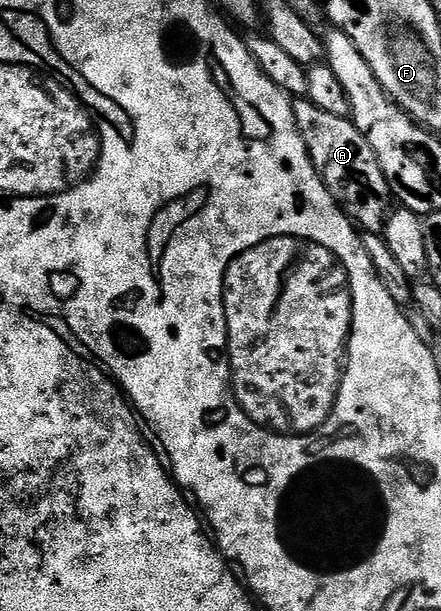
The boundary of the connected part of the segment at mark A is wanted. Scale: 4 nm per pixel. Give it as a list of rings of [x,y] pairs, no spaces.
[[[293,100],[292,110],[298,131],[302,135],[302,143],[306,143],[306,151],[312,160],[312,166],[319,171],[336,204],[361,230],[380,233],[393,208],[394,198],[386,183],[386,175],[382,175],[378,155],[374,155],[374,147],[366,143],[362,131],[358,131],[352,120],[348,117],[330,115],[313,101]]]

